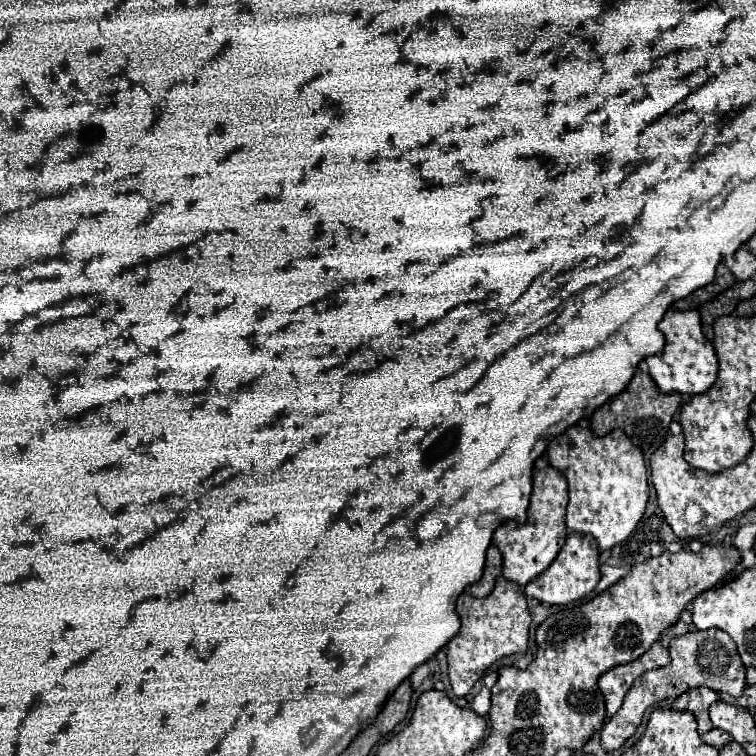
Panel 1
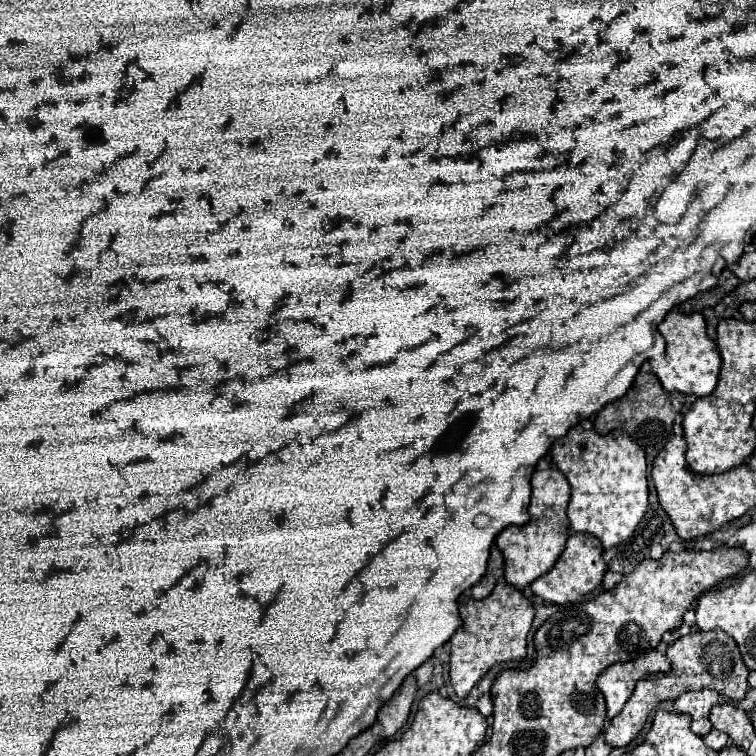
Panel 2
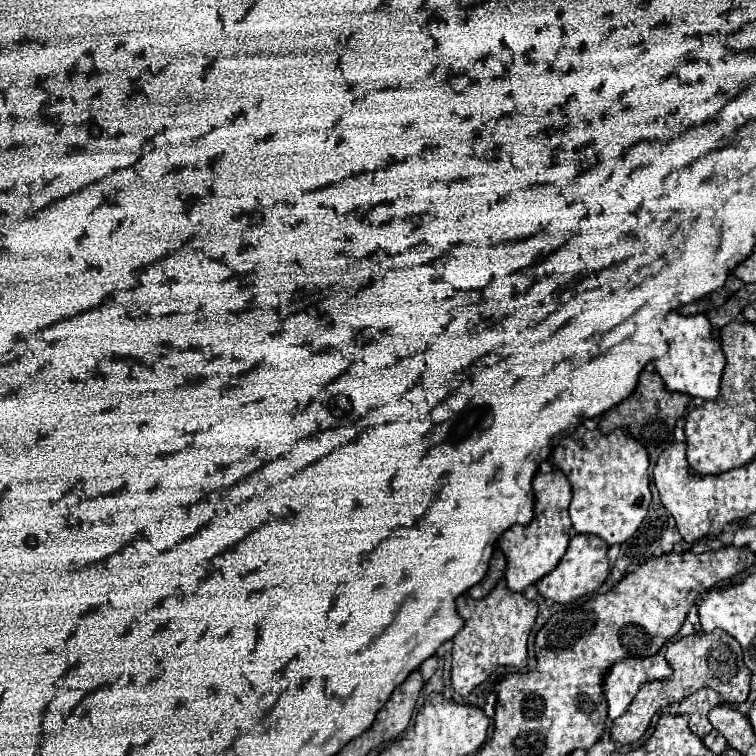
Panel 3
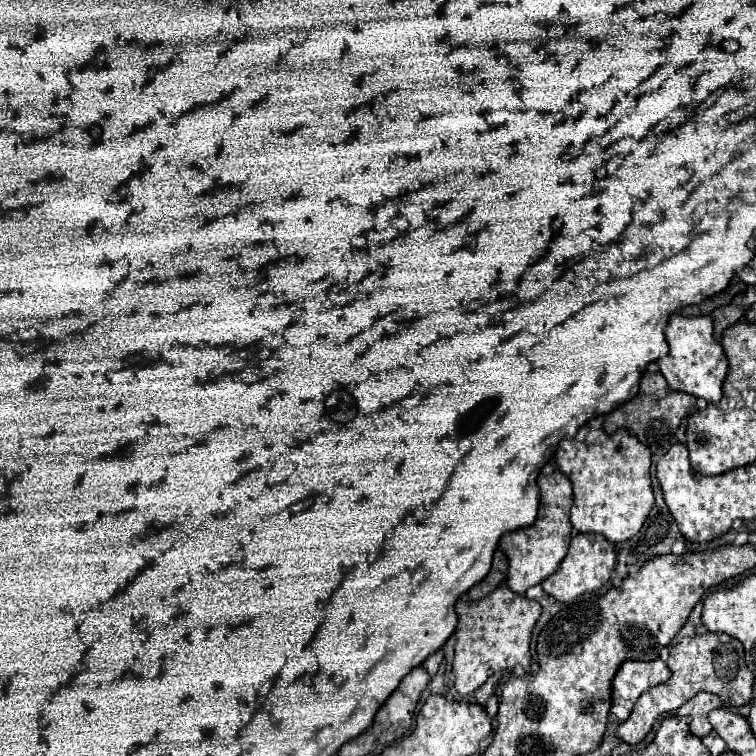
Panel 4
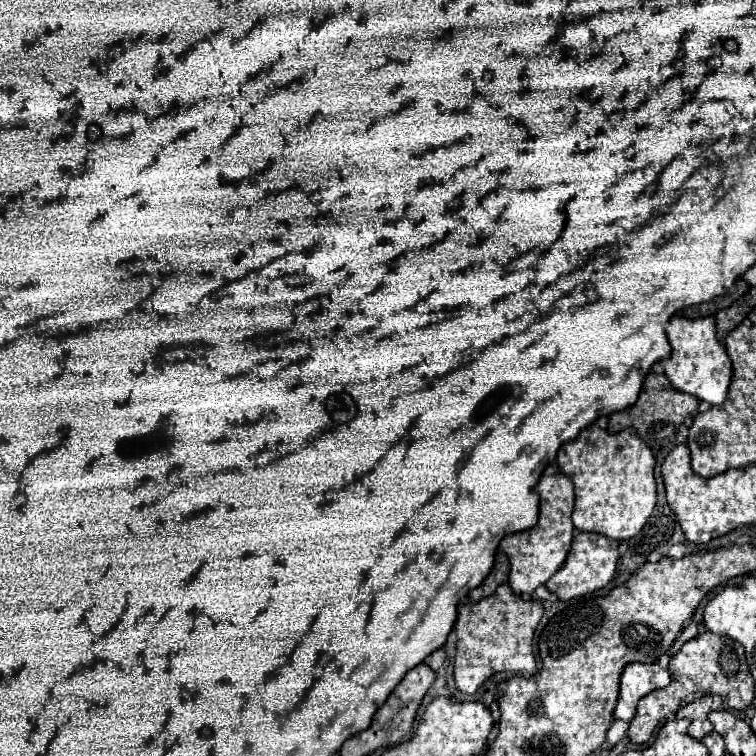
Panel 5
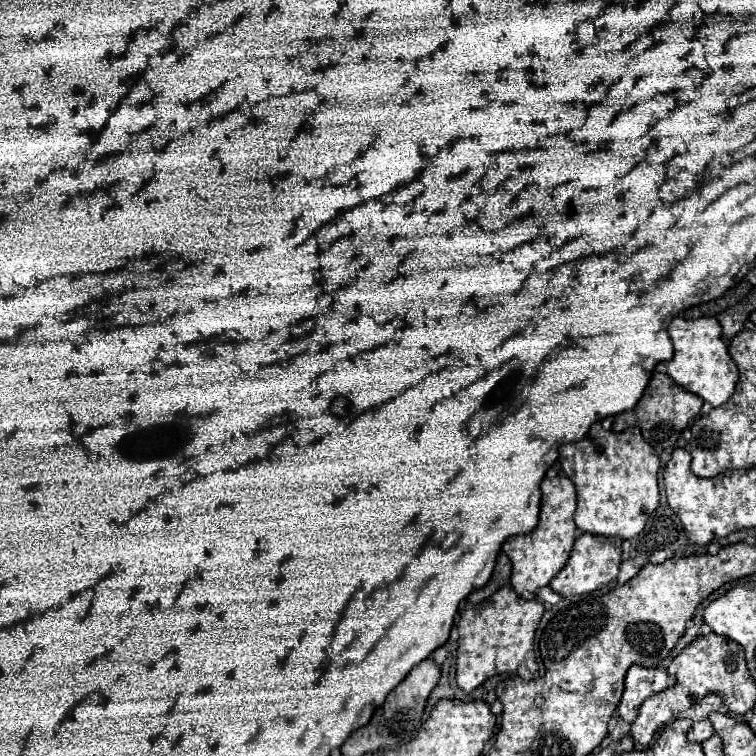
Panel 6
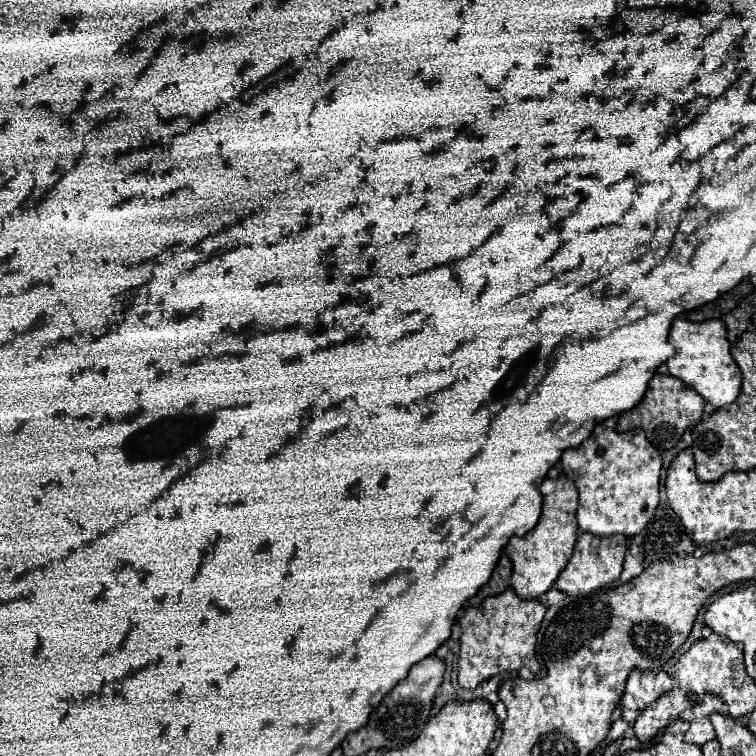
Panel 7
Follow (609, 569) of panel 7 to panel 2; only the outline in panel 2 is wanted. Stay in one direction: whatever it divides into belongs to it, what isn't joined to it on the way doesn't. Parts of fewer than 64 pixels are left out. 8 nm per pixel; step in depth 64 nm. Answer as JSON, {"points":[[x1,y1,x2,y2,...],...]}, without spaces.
{"points":[[580,532,572,534,566,542,564,552,552,566,552,570,548,570,546,574,542,574,540,578,536,578,530,584,532,594,540,596,542,600,546,600,550,604,568,604,568,602,574,602,574,600,590,594,594,588,600,586,604,572,606,572,606,562,602,560,602,552,604,552,604,548,596,536,580,534]]}

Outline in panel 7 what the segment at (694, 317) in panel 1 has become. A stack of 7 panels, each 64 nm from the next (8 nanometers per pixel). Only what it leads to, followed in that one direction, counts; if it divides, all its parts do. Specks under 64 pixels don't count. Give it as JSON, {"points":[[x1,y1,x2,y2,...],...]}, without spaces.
{"points":[[676,318,672,322,668,340,676,348,676,354,666,361,670,376,692,386,714,408,722,408,736,400,740,392,742,376,738,364,730,356,730,342,726,338,726,326,722,320,712,318,704,322,690,322]]}

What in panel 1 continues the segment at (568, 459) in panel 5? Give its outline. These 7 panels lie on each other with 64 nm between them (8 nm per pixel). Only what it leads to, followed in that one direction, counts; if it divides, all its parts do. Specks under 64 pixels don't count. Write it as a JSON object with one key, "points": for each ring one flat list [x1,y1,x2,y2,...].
{"points":[[570,426,548,444,546,452,550,464,568,480,568,530,592,534,600,550,608,550,626,540,642,518,648,502,646,464,640,448,634,446,622,430,612,430,598,438,588,428]]}

